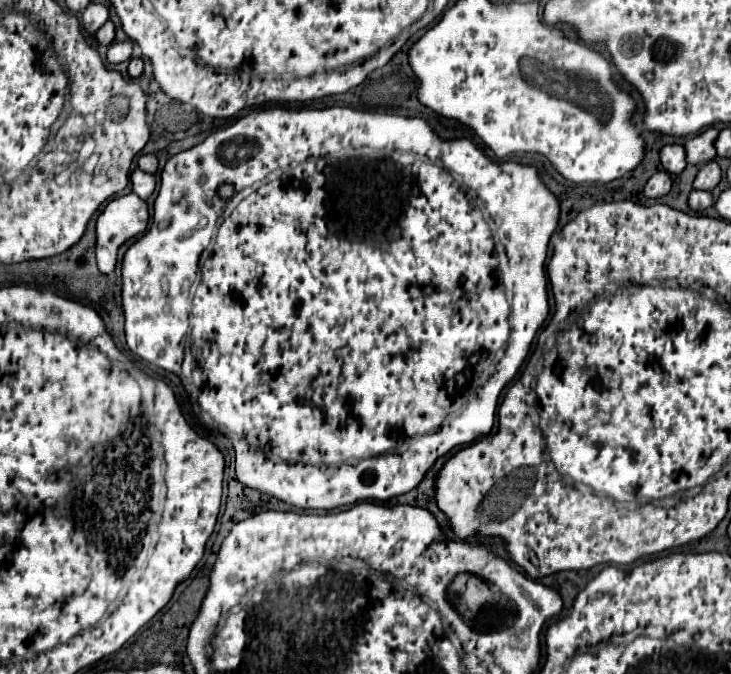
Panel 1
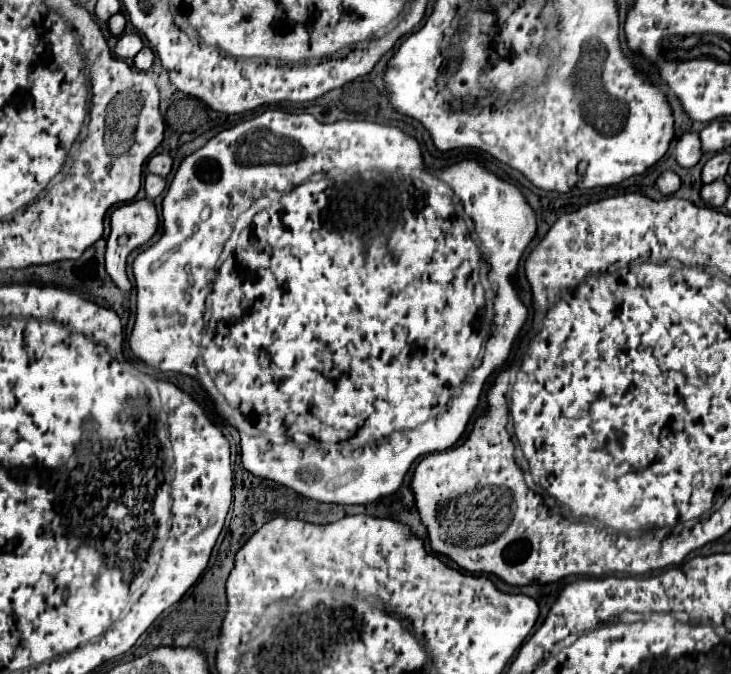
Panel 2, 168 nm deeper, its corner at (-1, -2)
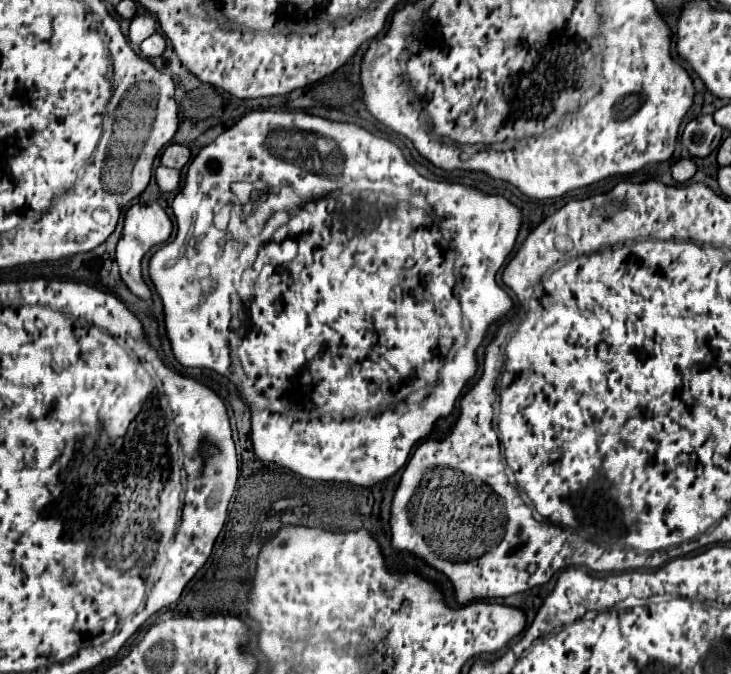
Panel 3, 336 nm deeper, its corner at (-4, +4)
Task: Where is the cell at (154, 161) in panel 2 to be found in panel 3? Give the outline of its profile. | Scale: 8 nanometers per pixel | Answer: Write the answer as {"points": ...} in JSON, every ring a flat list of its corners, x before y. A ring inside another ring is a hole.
{"points":[[172,143,166,147,166,151,160,157,164,167,174,167,174,169,182,169,188,161,190,161,190,147,188,145,180,145,180,143]]}

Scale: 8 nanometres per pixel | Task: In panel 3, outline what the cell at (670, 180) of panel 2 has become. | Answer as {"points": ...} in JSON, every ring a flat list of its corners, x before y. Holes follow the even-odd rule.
{"points":[[680,159,680,161,672,167,672,177,674,177,678,183,688,181,694,173,696,173,696,163,694,163,692,159]]}

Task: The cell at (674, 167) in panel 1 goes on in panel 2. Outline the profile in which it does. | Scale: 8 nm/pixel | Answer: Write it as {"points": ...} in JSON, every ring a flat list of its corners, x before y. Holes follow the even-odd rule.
{"points":[[685,133,677,141,675,159,681,167,693,167,701,159,701,141,697,133]]}

